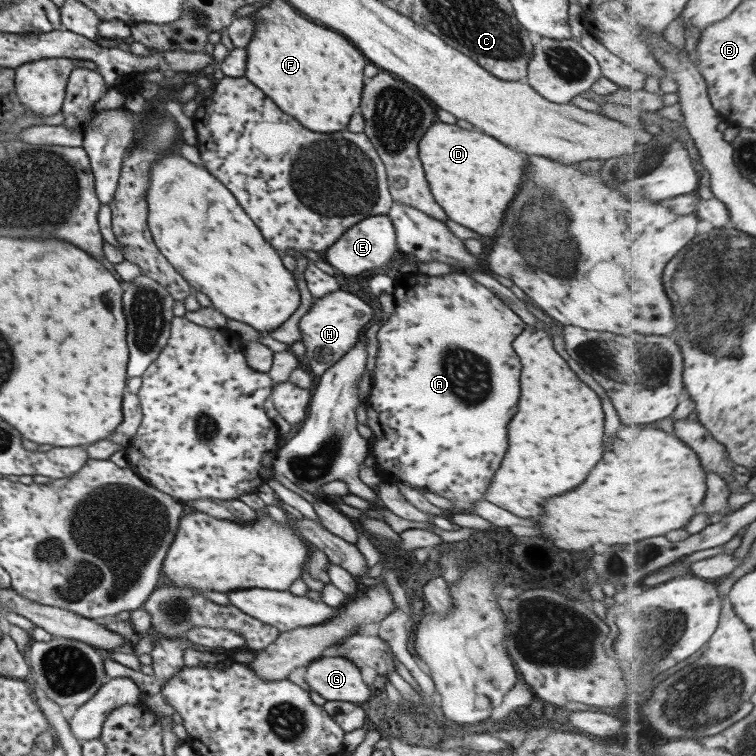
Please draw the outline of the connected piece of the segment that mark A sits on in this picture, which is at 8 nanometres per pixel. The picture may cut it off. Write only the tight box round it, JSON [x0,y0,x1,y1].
[365,273,525,515]

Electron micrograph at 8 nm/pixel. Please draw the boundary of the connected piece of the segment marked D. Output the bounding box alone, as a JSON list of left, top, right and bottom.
[417,122,527,236]

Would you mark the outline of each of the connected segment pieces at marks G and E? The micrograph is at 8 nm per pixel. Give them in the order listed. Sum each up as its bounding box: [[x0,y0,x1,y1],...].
[[295,657,370,704],[321,215,396,276]]

